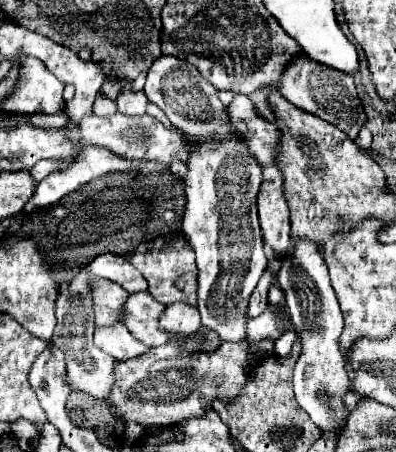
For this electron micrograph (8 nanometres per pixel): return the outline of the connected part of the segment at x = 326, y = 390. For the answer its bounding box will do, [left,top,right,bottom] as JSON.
[277,241,351,433]

